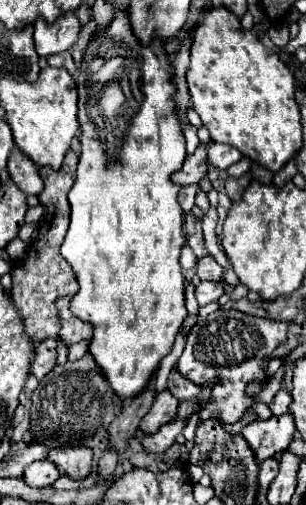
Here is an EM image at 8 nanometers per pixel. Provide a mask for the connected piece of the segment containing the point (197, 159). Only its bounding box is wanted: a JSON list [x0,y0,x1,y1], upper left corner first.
[172,144,208,186]

